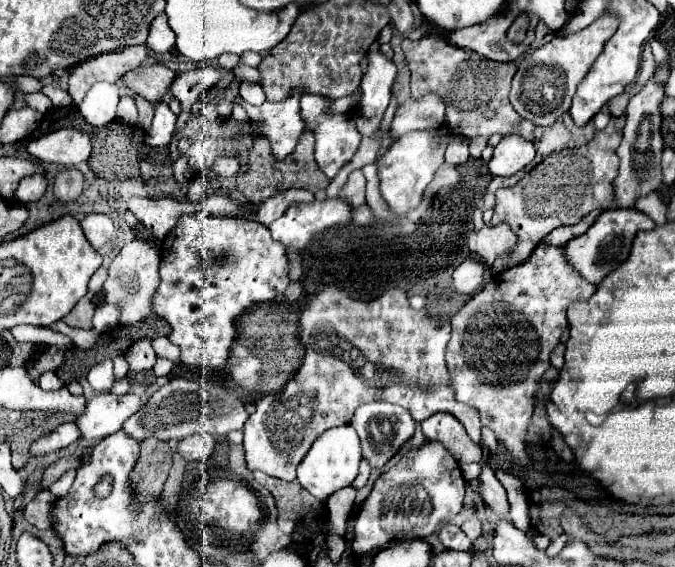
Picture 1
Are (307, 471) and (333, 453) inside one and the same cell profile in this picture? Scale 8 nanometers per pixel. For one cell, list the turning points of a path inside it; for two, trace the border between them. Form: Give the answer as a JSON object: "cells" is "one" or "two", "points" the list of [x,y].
{"cells":"one","points":[[317,461]]}

